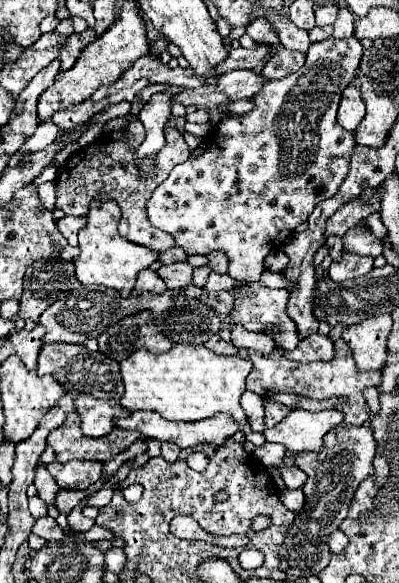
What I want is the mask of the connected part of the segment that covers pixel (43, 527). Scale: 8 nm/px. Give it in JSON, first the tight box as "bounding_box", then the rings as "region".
{"bounding_box":[33,515,63,539],"region":[[[45,515],[45,517],[39,517],[33,525],[33,533],[43,537],[43,539],[61,539],[63,537],[63,529],[55,523],[53,517]]]}

